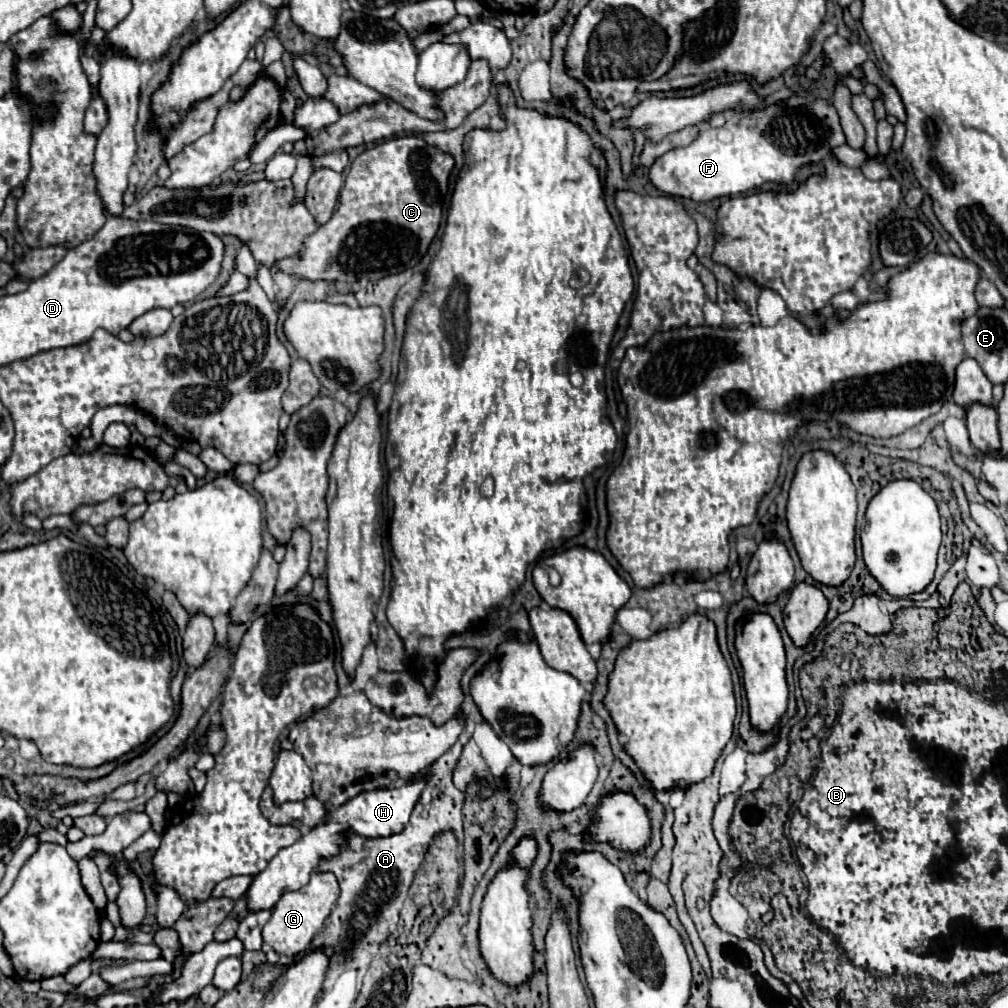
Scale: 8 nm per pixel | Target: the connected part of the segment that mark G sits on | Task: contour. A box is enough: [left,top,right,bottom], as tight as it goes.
[263,872,339,956]

